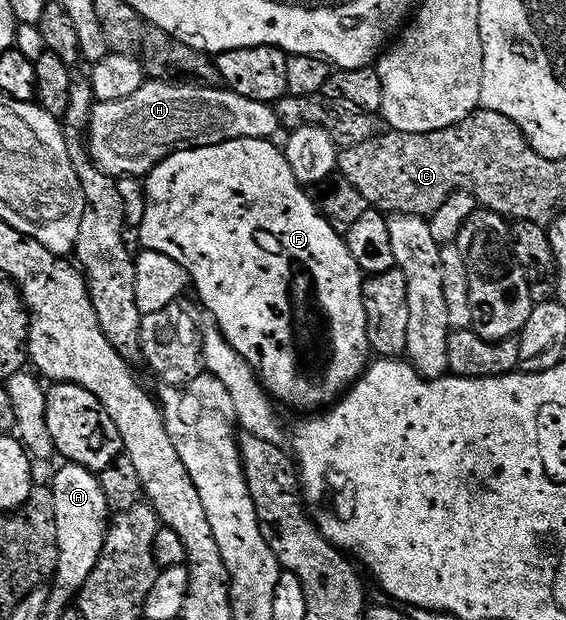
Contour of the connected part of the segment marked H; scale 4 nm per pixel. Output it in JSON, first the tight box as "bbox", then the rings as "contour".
{"bbox":[88,83,280,177],"contour":[[[153,83],[142,84],[132,97],[124,97],[107,103],[95,102],[90,114],[88,128],[88,150],[95,165],[104,173],[115,177],[122,175],[149,176],[156,164],[164,161],[177,151],[194,151],[197,147],[211,147],[237,139],[269,139],[280,131],[277,110],[271,104],[252,101],[240,97],[240,93],[225,86],[207,87],[188,83]]]}

